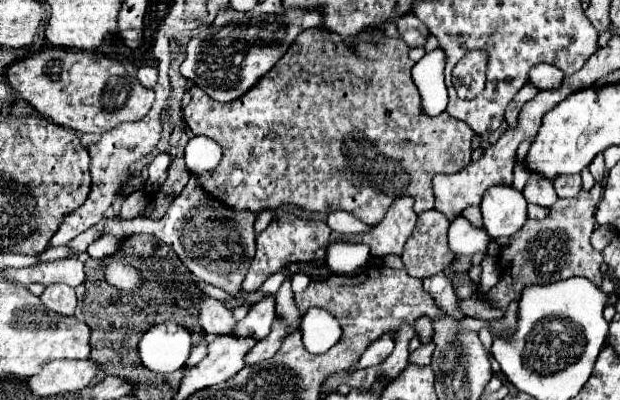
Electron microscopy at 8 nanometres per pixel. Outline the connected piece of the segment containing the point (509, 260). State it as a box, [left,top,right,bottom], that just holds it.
[462,154,604,320]

